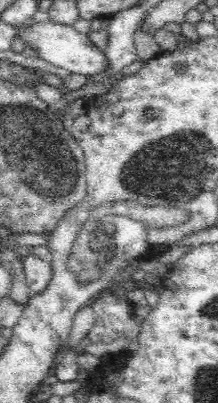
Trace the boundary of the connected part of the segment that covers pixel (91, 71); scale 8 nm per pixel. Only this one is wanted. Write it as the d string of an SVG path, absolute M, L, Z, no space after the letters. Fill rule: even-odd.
M47 19L17 27L17 33L27 42L29 47L36 49L39 58L45 59L55 67L63 67L71 73L79 73L87 77L100 74L108 68L104 50L97 49L88 38L87 33L78 32L72 25Z

